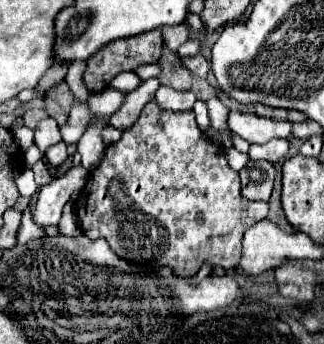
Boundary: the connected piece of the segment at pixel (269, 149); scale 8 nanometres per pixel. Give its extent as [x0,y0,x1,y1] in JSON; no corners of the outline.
[250,139,288,163]

